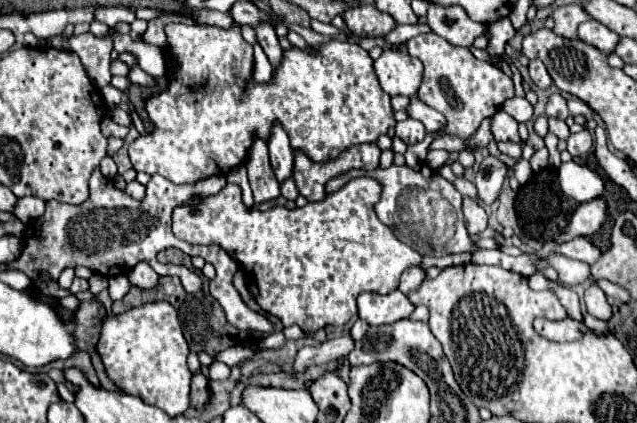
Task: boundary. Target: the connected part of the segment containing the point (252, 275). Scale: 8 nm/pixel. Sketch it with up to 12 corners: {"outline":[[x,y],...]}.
{"outline":[[357,176],[259,212],[227,184],[173,210],[219,244],[263,310],[313,334],[421,254]]}

